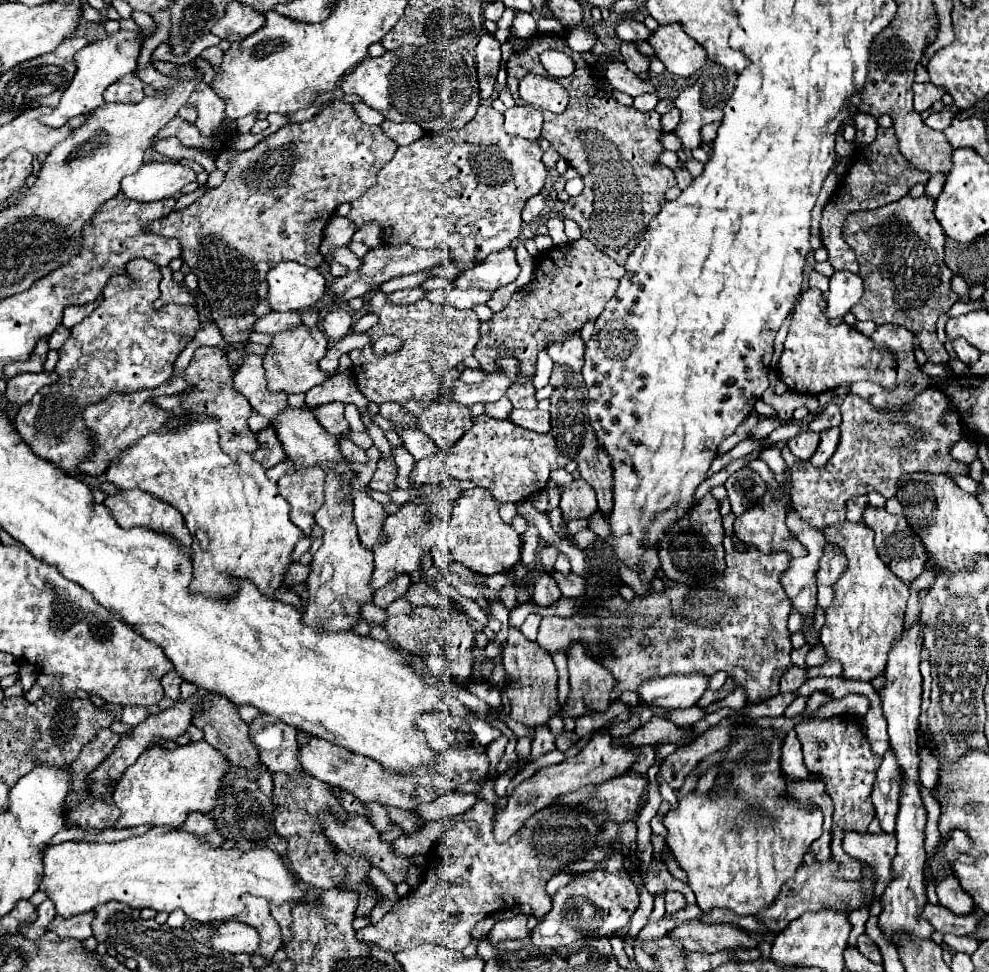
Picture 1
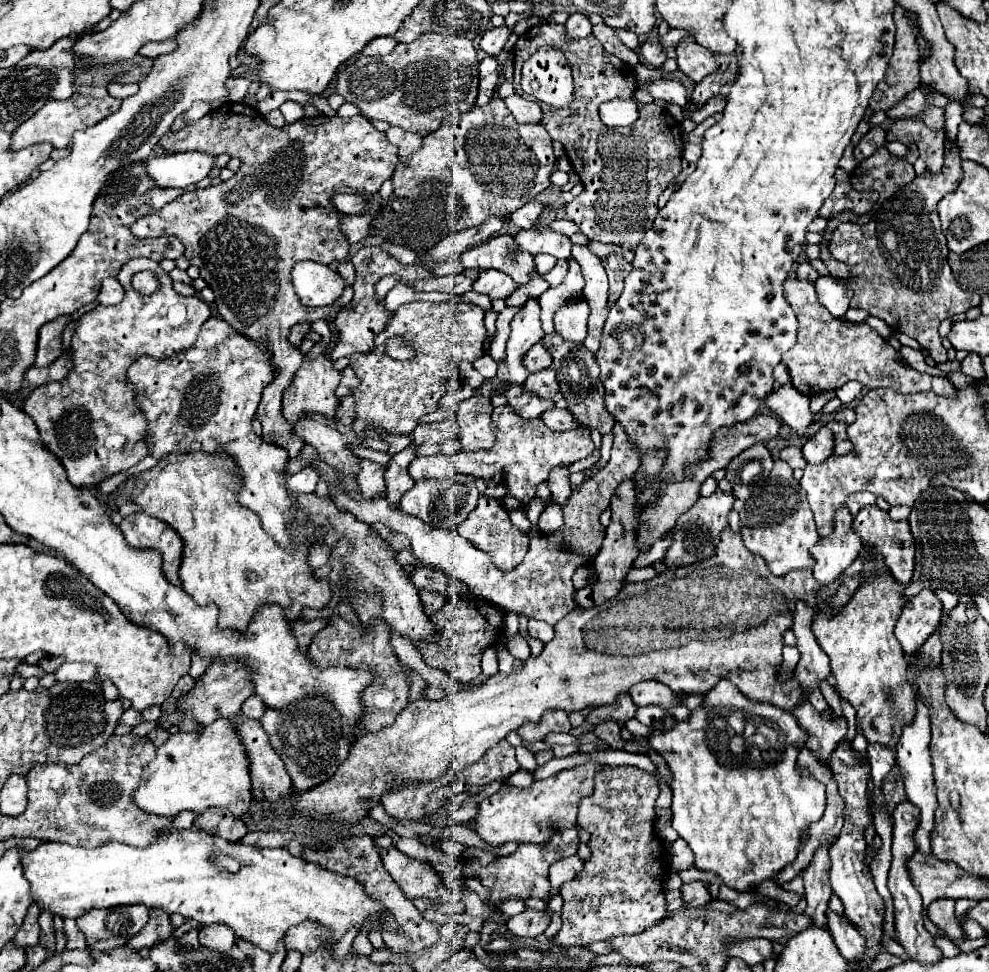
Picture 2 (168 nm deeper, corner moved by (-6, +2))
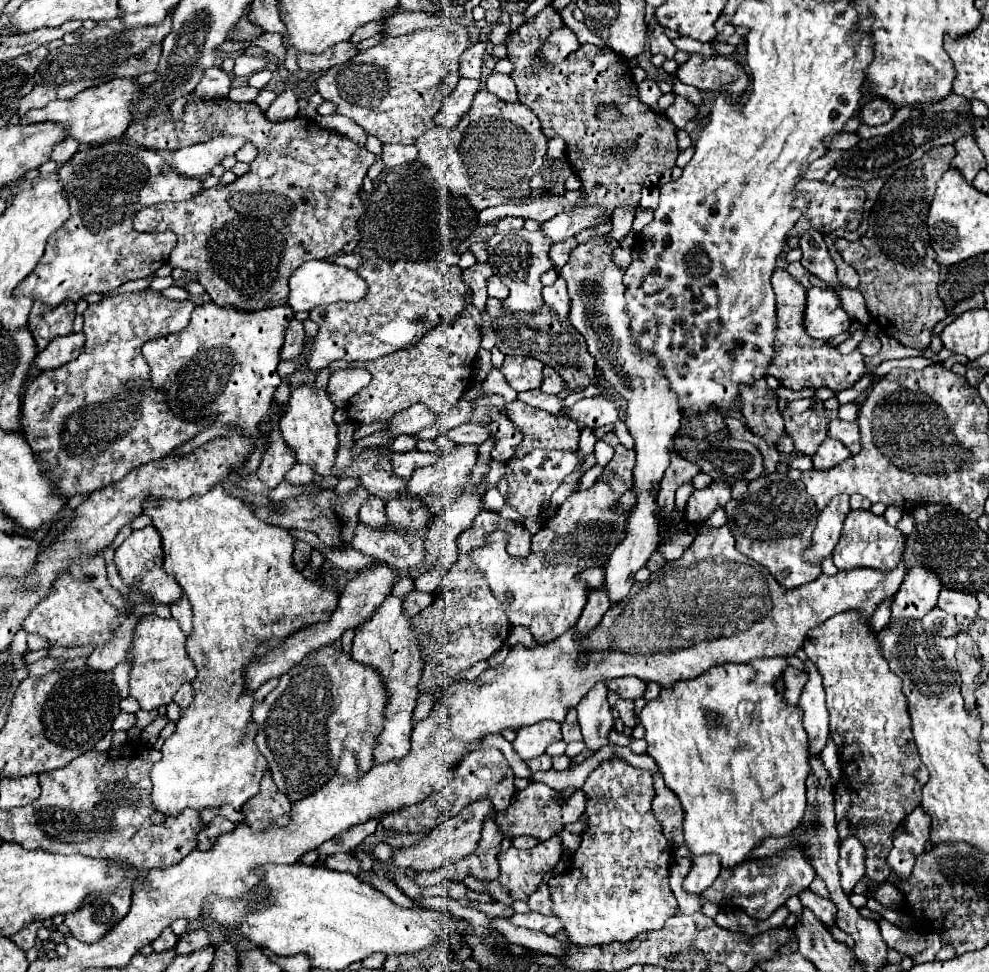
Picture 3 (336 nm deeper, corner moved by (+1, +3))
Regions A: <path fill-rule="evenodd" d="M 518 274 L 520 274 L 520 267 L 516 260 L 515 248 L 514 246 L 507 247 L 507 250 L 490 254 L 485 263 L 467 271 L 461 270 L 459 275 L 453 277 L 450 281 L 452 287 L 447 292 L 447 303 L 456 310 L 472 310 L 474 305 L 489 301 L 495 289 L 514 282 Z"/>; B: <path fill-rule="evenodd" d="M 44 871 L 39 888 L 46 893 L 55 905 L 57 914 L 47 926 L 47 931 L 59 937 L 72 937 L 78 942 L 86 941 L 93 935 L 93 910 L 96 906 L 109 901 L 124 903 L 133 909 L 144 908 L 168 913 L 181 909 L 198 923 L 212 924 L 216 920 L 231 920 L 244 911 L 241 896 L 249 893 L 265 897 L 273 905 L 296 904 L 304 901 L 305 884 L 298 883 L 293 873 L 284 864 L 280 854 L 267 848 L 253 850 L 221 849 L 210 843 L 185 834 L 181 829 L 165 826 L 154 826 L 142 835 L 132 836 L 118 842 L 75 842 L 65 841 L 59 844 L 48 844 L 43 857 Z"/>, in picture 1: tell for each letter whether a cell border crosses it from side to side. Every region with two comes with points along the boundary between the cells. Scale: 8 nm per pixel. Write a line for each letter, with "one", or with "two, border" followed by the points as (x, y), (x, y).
A: two, border (451, 288), (484, 289), (491, 292)
B: two, border (92, 911), (67, 917), (57, 914)

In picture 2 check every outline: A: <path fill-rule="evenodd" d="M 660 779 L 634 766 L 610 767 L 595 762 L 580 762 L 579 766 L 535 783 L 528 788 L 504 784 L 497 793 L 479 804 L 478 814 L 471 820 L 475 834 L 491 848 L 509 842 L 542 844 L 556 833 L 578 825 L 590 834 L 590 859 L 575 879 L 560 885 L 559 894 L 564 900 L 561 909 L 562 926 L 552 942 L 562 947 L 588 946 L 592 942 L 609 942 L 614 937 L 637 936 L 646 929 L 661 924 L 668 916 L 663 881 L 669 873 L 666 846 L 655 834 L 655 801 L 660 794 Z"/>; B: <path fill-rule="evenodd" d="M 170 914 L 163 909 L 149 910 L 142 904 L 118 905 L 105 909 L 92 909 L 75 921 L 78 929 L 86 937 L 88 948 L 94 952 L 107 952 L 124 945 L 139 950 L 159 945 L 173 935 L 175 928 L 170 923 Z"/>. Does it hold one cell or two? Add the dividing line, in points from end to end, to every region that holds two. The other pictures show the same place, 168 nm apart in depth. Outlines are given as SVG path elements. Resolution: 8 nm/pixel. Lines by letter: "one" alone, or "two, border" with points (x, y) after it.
A: two, border (603, 765), (594, 774), (592, 794), (586, 796), (577, 806), (577, 824)
B: two, border (149, 910), (145, 924), (139, 932), (125, 942), (126, 944)

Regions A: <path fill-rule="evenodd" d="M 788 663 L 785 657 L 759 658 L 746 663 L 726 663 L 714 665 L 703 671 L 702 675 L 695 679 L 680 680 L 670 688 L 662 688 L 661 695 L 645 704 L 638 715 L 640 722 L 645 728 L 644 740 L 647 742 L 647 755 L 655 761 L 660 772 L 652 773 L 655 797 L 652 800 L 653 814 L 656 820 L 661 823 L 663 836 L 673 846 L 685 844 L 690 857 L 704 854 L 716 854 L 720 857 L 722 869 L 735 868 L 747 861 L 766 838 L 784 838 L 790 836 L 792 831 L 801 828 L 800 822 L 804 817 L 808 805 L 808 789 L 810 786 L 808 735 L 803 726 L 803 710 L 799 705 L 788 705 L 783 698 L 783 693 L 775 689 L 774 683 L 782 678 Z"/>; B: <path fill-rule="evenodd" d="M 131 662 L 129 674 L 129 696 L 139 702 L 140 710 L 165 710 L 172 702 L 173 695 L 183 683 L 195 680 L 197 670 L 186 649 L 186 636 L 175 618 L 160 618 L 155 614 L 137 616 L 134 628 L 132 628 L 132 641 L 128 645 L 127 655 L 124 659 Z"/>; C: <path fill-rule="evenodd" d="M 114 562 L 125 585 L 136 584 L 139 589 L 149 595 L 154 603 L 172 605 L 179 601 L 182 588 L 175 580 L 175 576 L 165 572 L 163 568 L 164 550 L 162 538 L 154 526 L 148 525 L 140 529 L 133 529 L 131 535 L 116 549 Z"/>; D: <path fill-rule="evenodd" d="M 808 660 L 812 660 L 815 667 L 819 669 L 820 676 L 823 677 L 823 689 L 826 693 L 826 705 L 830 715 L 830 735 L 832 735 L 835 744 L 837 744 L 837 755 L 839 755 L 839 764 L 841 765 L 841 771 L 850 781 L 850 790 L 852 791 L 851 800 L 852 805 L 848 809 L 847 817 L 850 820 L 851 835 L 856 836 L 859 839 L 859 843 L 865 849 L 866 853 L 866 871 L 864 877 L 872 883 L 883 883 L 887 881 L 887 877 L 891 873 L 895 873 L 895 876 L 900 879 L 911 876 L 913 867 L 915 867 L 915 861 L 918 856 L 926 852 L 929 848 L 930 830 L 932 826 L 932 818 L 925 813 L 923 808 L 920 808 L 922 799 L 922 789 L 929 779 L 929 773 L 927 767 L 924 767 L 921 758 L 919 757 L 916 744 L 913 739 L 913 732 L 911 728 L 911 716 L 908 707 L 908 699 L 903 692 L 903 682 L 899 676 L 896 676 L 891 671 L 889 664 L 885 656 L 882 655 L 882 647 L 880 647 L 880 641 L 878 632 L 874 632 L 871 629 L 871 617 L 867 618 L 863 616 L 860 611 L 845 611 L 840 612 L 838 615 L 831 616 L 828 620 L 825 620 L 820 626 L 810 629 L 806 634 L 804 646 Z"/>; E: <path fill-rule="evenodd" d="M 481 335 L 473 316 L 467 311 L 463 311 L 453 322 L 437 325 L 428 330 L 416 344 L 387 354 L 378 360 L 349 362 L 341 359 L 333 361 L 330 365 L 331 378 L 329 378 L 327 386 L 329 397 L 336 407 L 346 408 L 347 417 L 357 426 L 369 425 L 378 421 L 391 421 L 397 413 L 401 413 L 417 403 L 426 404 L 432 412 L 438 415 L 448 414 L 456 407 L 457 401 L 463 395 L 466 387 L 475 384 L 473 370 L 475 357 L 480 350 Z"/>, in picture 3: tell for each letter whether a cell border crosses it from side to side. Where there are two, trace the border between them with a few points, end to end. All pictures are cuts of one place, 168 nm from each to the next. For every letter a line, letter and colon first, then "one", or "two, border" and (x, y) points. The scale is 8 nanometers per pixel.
A: two, border (661, 771), (663, 783), (676, 796), (681, 807), (681, 829), (684, 842)
B: one
C: one
D: two, border (919, 807), (916, 807), (893, 831), (891, 847), (886, 856), (886, 864), (891, 872)
E: two, border (332, 371), (354, 366), (365, 368), (370, 373), (369, 382), (348, 400), (346, 407)

